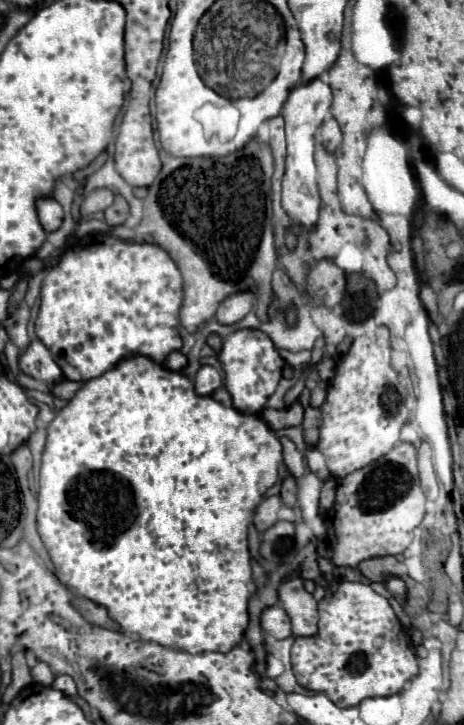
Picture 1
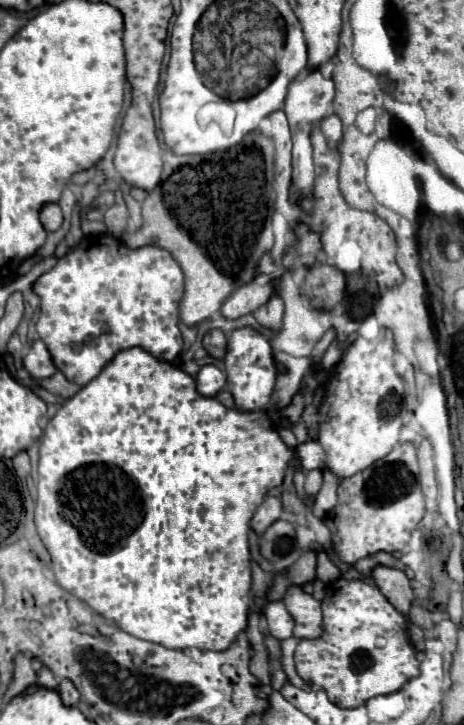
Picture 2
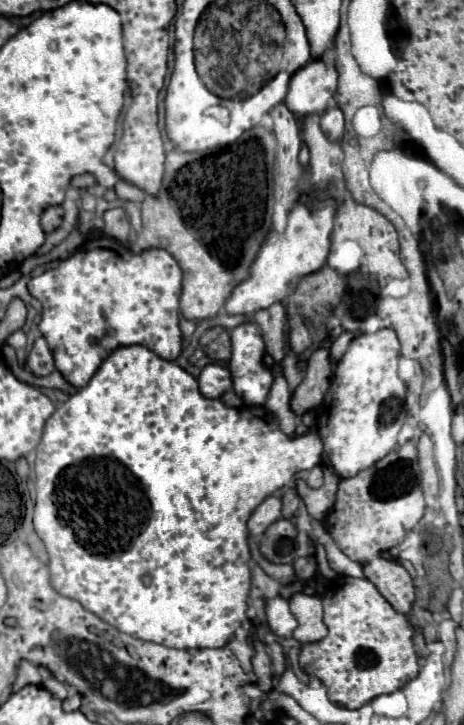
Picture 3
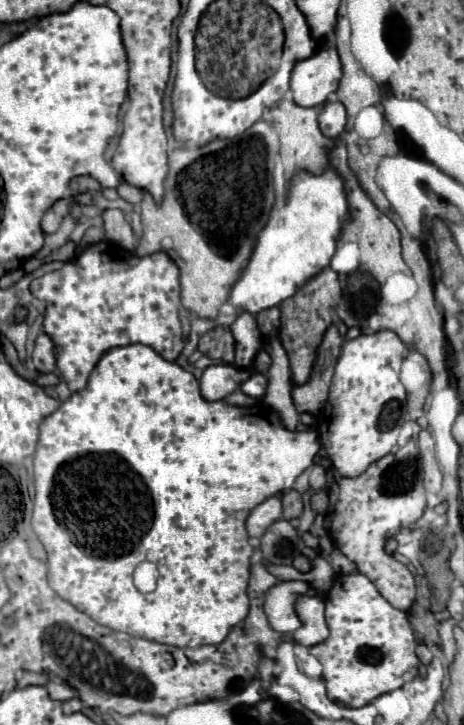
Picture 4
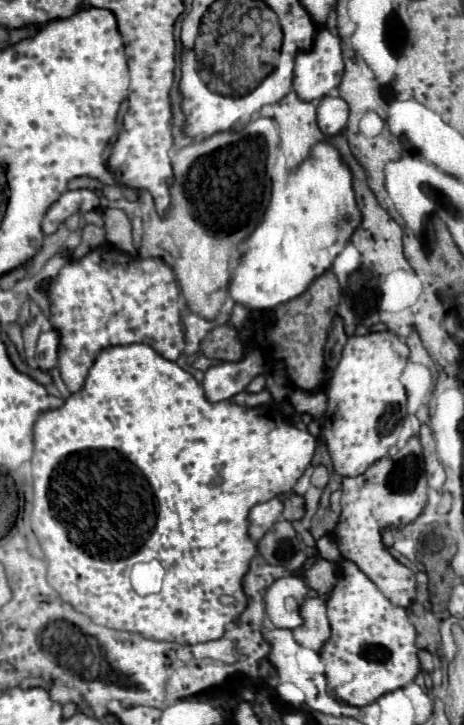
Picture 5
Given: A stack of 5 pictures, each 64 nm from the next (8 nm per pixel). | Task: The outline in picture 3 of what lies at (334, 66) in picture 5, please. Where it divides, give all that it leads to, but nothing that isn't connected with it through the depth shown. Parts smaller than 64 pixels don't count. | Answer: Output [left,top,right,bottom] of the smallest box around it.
[286,60,338,116]

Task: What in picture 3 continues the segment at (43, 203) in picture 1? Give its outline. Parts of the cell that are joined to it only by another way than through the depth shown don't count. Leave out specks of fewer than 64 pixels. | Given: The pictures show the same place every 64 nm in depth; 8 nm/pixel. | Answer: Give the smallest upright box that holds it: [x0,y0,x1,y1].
[42,206,64,232]

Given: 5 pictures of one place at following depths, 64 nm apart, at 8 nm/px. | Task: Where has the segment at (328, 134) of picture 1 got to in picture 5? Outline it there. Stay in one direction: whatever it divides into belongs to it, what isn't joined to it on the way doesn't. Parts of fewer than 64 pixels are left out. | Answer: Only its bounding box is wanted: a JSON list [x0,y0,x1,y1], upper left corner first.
[318,96,348,136]

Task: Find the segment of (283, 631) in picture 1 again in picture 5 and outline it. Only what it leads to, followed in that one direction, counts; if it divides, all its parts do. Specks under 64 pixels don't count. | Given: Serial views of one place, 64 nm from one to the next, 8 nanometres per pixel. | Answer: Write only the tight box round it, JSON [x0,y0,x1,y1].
[264,576,306,630]

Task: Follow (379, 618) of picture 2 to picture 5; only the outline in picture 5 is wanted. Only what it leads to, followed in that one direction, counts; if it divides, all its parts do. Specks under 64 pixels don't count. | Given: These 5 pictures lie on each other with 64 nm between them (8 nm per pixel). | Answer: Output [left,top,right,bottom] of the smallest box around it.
[320,562,420,706]

